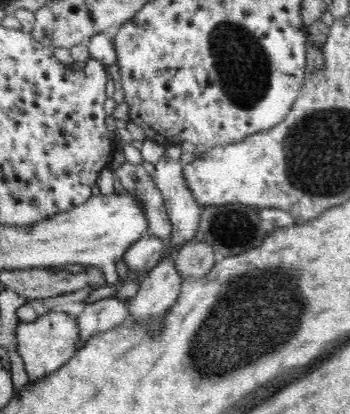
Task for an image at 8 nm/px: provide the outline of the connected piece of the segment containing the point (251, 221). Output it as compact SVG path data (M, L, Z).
M217 204L201 209L199 230L195 236L197 240L203 240L213 248L217 259L226 256L236 256L240 252L248 252L250 248L256 248L264 236L275 229L276 226L264 220L259 209L244 204Z

